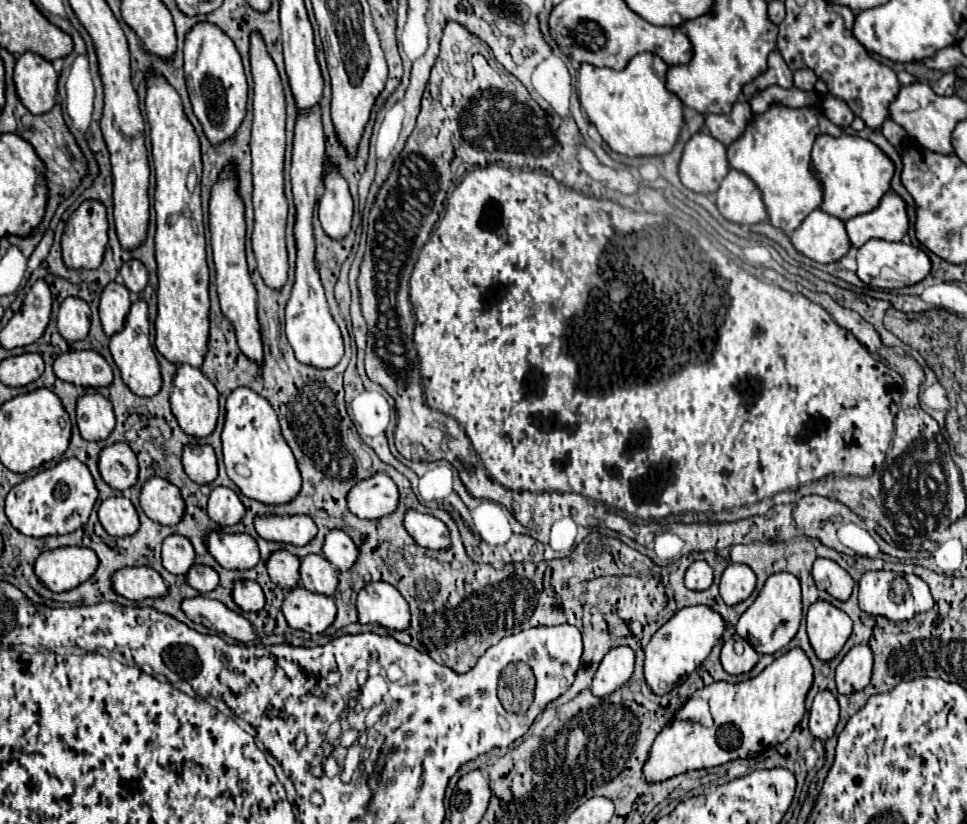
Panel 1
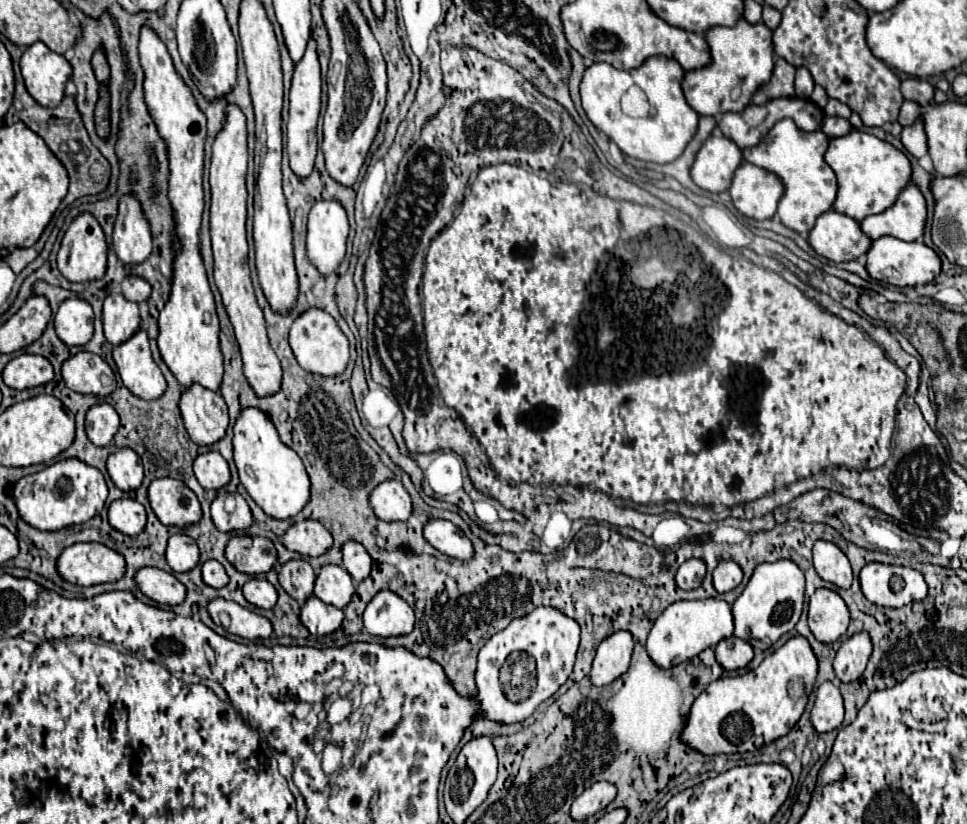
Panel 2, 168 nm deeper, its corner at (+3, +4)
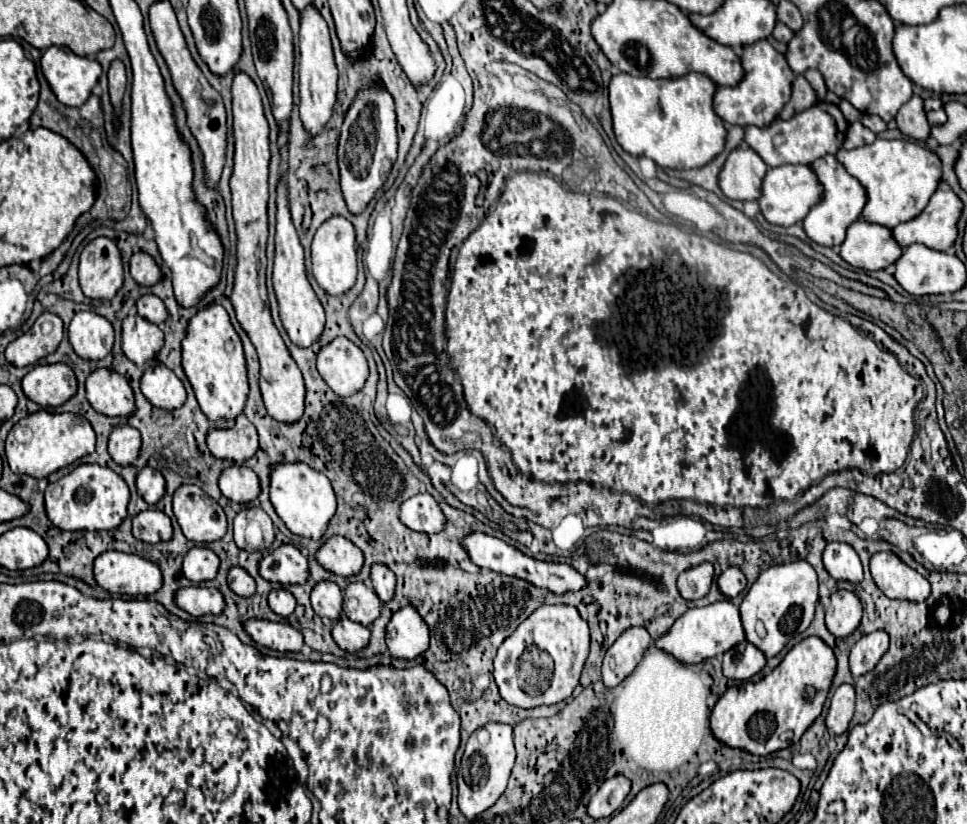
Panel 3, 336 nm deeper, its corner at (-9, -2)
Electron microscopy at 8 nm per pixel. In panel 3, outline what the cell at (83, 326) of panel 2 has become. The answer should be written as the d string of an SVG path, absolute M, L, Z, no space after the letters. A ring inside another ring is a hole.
M91 311L75 313L67 329L67 337L75 353L81 359L89 359L89 361L97 361L109 355L115 341L111 323L105 317Z

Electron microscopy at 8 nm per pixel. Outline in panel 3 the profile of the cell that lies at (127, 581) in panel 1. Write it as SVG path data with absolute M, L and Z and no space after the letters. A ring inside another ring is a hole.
M185 587L177 593L177 605L193 617L219 615L225 609L225 597L219 589L209 587Z

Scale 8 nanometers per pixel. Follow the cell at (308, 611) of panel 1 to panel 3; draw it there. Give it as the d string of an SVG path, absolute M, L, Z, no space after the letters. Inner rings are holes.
M341 617L335 625L333 625L333 639L335 643L349 653L357 653L363 647L369 645L371 639L371 631L367 627L363 627L361 623L351 621L349 617Z

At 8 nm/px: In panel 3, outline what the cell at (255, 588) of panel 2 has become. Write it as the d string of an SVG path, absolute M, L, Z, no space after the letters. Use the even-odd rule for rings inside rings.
M273 589L269 593L269 607L277 615L287 617L287 615L291 615L295 611L295 597L289 591L285 591L285 589Z

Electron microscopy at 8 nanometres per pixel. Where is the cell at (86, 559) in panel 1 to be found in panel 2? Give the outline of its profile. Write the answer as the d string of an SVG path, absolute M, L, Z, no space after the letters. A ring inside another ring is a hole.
M75 543L57 557L57 573L75 585L117 581L125 573L125 559L101 543Z

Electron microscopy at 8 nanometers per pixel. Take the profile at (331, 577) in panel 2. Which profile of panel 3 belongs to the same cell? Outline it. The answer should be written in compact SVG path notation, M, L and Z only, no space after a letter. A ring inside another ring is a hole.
M357 581L345 589L343 609L351 621L371 627L373 619L377 619L377 615L381 613L381 607L383 607L381 599L377 599L377 593L369 589L365 583Z

